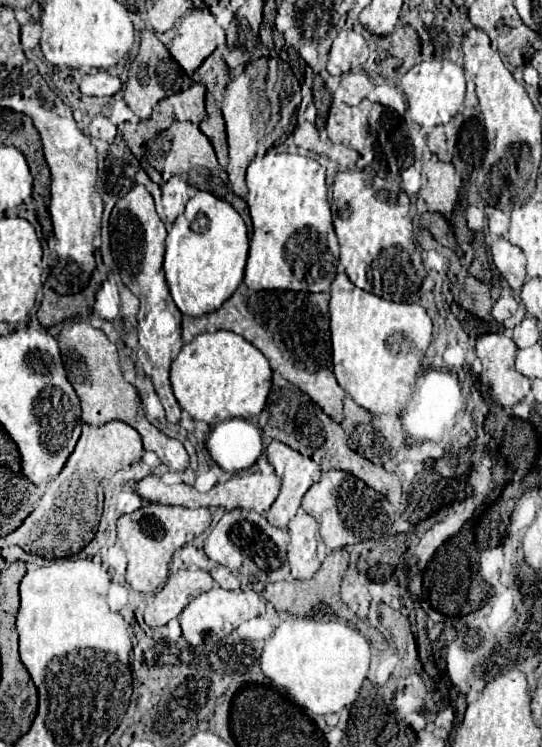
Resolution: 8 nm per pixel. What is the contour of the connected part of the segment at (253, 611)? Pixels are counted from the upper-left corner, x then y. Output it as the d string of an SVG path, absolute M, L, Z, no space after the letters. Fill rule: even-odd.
M213 587L211 591L195 597L179 615L183 637L189 645L201 645L205 641L221 641L231 631L235 631L243 621L253 619L265 611L265 601L255 591L227 591Z

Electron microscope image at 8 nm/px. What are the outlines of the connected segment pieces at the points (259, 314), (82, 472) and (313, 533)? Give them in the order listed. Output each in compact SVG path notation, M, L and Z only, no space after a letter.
M245 283L237 287L237 291L221 305L219 311L203 315L203 317L183 317L183 341L189 343L195 335L205 331L235 331L237 335L243 335L249 343L255 343L263 355L267 355L267 361L271 363L273 371L279 371L287 381L297 385L303 393L307 393L331 419L337 423L343 421L343 397L345 391L339 387L335 375L333 375L333 363L331 363L331 337L329 337L329 293L303 293L303 291L253 291Z
M111 421L101 427L83 425L83 433L63 471L47 485L45 495L39 499L37 507L23 521L23 525L3 537L1 543L19 545L23 551L47 559L79 553L85 545L89 545L99 527L103 497L97 495L97 485L105 479L105 475L113 475L133 461L139 461L141 455L141 435L131 425L123 421Z
M299 511L289 521L287 559L291 565L291 575L295 579L311 579L317 573L319 569L317 537L319 537L319 523L305 511Z

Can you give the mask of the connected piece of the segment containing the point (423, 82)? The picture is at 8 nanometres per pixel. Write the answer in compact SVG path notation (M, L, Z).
M449 59L443 61L423 61L413 65L401 79L405 99L409 105L409 117L425 129L449 123L465 99L465 73L463 65Z

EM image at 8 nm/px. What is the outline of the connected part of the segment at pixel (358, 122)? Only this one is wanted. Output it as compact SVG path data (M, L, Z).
M333 103L327 119L327 133L333 143L347 145L359 153L363 153L363 143L369 139L369 121L367 115L357 111L357 107L349 107L345 103Z

